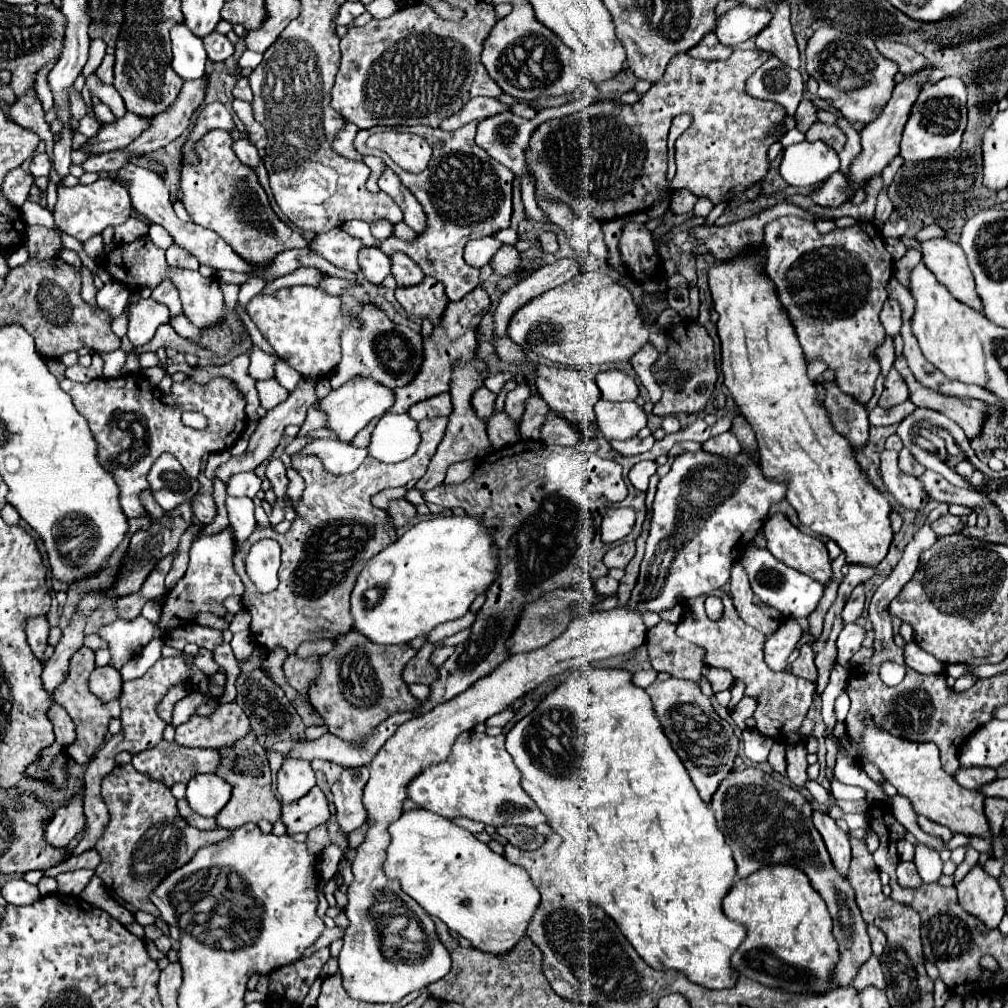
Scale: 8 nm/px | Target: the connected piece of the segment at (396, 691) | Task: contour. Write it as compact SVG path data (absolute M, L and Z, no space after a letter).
M348 631L334 639L334 649L320 657L320 675L310 683L310 703L326 719L330 733L348 741L360 743L370 731L406 707L420 707L420 701L410 693L402 679L404 665L416 655L408 643L402 647L378 647L358 631Z

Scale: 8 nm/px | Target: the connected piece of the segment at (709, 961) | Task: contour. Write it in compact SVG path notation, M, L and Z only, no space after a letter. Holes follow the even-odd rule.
M594 669L584 671L578 675L570 675L558 689L554 689L530 715L526 715L522 721L518 721L512 731L506 735L506 749L514 757L516 767L522 771L522 787L532 797L532 801L540 807L540 811L546 815L548 825L552 832L548 837L554 840L562 840L560 847L554 849L552 861L548 861L548 881L552 879L556 885L568 889L574 893L582 903L596 903L600 905L620 927L622 935L634 945L634 949L640 953L640 957L658 971L674 969L684 973L692 983L698 983L706 989L730 989L736 985L736 971L730 963L730 955L740 947L742 939L746 939L746 927L740 923L730 921L722 913L722 899L728 893L730 885L734 883L736 875L736 863L732 857L730 847L726 845L726 839L722 831L716 825L714 811L710 805L702 801L698 795L694 783L690 783L690 777L686 775L682 761L670 747L670 741L664 737L662 727L658 725L658 719L654 719L654 709L650 703L650 697L644 689L632 685L632 673L620 671L620 669ZM566 717L574 721L574 731L566 729ZM574 739L584 739L582 747L574 743Z

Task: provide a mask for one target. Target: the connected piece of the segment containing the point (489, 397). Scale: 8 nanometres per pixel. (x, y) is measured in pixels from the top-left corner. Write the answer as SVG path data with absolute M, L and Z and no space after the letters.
M474 393L472 407L474 407L478 417L486 419L486 417L490 417L494 413L494 401L496 401L494 393Z

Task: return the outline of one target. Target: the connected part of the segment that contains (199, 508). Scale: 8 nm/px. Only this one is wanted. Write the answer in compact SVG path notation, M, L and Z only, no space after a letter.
M196 495L192 501L194 501L194 519L204 525L212 523L212 519L216 517L216 505L214 505L212 497Z

